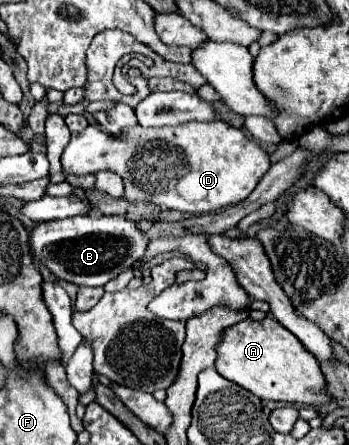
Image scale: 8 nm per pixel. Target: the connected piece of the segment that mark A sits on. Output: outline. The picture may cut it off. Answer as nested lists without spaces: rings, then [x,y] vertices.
[[[266,315],[262,321],[244,319],[228,327],[216,345],[216,355],[214,369],[260,399],[306,403],[314,407],[332,399],[326,393],[326,381],[314,355],[310,355],[310,351],[306,351],[302,343],[298,343],[298,339],[294,339],[294,335],[290,335],[290,331],[286,331],[286,327],[282,327],[272,315]]]

